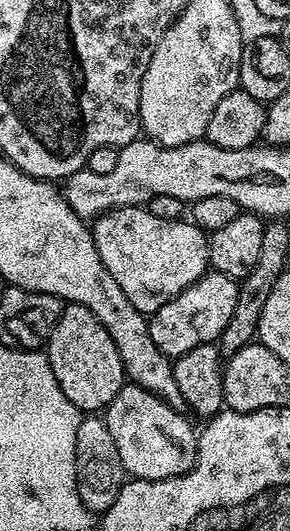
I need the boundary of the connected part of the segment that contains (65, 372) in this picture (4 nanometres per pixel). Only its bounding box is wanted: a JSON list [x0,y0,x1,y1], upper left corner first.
[44,303,127,414]

